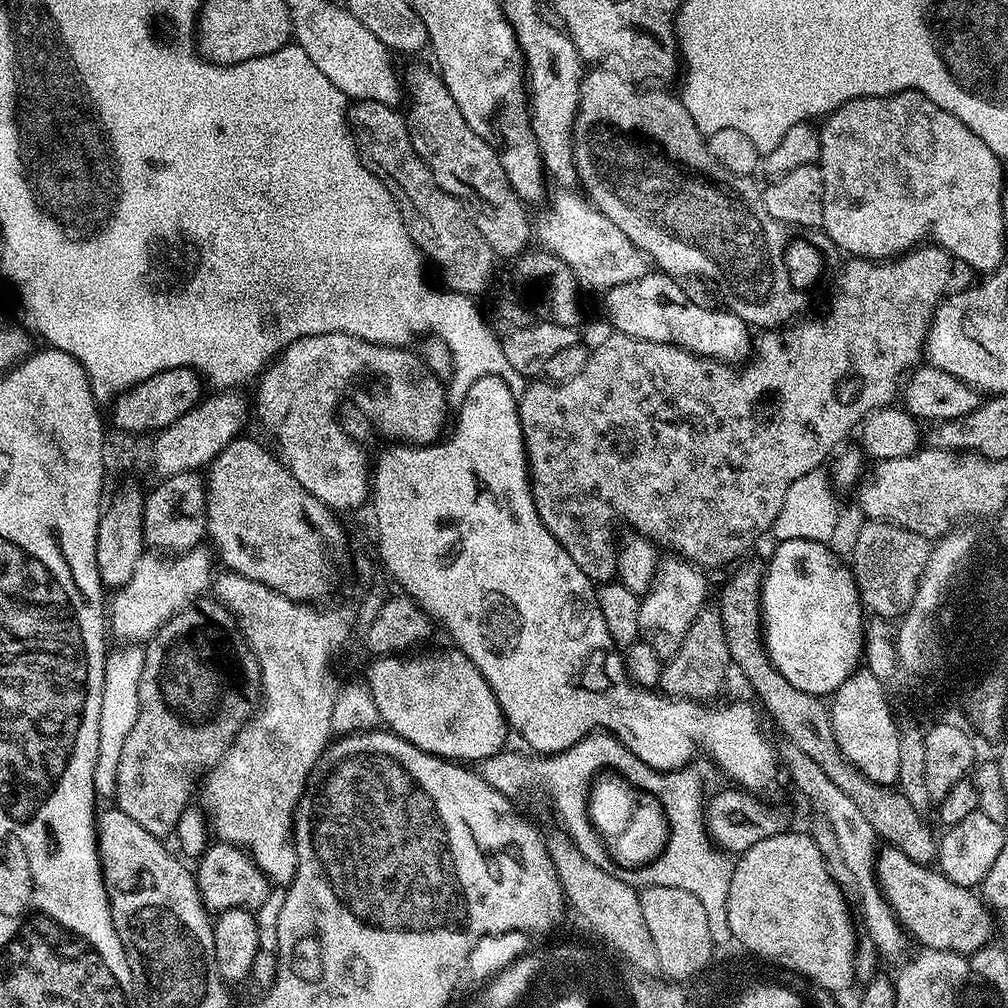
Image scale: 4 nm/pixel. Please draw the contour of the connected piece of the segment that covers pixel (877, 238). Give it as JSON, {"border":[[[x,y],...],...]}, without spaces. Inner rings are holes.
{"border":[[[913,90],[897,92],[895,96],[867,96],[846,102],[842,107],[835,108],[833,112],[828,113],[823,123],[819,125],[818,131],[820,133],[818,163],[824,179],[822,231],[836,244],[841,253],[849,252],[847,254],[849,257],[867,258],[879,262],[903,256],[913,248],[929,243],[944,248],[959,263],[961,260],[962,263],[969,264],[974,271],[980,272],[979,274],[991,274],[1005,263],[1004,227],[1006,227],[1006,221],[1002,216],[1002,194],[1006,191],[1005,165],[994,154],[994,150],[990,150],[990,146],[986,146],[986,142],[982,142],[982,138],[978,138],[978,134],[974,134],[974,130],[970,130],[970,126],[966,126],[961,120],[954,118],[954,114],[950,114],[946,110],[942,110],[942,106],[930,102],[930,98],[921,94],[920,91]]]}

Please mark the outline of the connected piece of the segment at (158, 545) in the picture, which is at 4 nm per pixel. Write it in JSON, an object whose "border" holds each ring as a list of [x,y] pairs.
{"border":[[[199,471],[179,472],[173,476],[165,476],[160,485],[144,497],[144,543],[149,549],[160,554],[179,554],[197,547],[206,536],[206,480]]]}

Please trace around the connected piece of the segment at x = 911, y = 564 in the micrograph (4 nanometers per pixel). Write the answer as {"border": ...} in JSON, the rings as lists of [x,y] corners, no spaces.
{"border":[[[884,520],[865,522],[850,555],[850,567],[860,592],[860,603],[873,617],[903,617],[914,602],[918,582],[930,562],[931,553],[932,544],[922,534],[914,534]]]}

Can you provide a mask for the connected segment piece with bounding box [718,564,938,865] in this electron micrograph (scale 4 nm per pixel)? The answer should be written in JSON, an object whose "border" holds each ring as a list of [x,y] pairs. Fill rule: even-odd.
{"border":[[[748,564],[740,568],[724,584],[724,593],[720,596],[718,611],[726,630],[726,646],[730,646],[730,658],[735,671],[740,671],[748,679],[750,687],[756,691],[755,699],[769,712],[781,730],[788,735],[788,742],[802,750],[813,762],[822,768],[822,774],[838,786],[851,798],[858,810],[862,810],[870,826],[874,826],[877,837],[885,845],[893,846],[919,864],[933,863],[936,859],[937,839],[928,829],[927,819],[918,810],[910,806],[900,792],[899,787],[875,784],[850,758],[842,754],[836,741],[836,732],[832,729],[832,713],[829,705],[821,697],[798,690],[772,665],[768,650],[762,639],[762,609],[760,607],[760,589],[762,587],[762,568]],[[764,703],[764,706],[763,704]]]}

